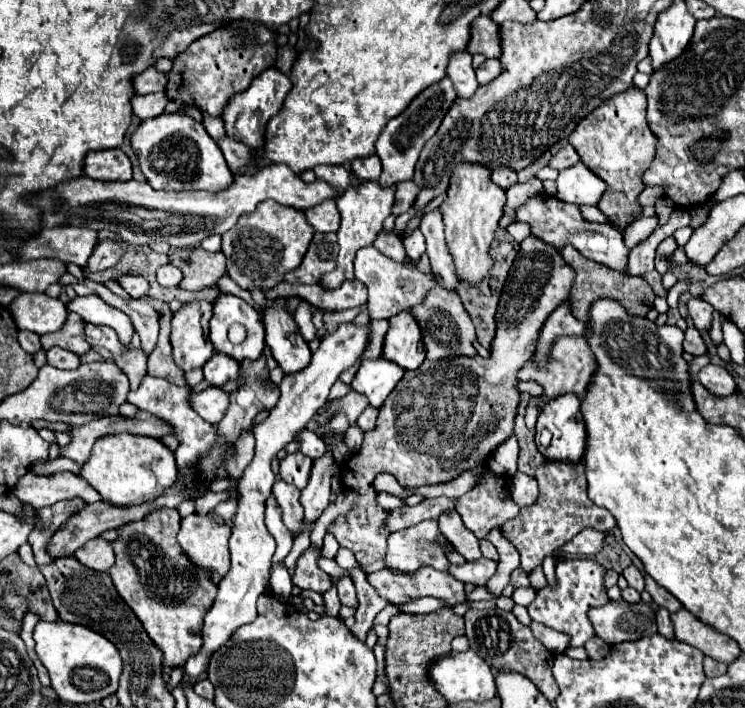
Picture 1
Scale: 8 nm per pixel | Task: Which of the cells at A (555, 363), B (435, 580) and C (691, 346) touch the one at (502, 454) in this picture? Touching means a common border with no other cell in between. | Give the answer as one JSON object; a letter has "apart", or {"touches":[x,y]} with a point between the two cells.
{"A":"apart","B":"apart","C":"apart"}

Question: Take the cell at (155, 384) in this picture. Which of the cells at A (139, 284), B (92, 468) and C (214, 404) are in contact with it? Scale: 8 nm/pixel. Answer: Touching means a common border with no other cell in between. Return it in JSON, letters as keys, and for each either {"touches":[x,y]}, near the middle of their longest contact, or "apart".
{"A":"apart","B":{"touches":[175,466]},"C":{"touches":[197,412]}}

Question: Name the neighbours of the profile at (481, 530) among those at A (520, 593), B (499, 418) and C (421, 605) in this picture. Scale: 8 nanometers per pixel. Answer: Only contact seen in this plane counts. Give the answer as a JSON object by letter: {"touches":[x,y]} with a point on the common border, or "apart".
{"A":"apart","B":{"touches":[477,462]},"C":"apart"}

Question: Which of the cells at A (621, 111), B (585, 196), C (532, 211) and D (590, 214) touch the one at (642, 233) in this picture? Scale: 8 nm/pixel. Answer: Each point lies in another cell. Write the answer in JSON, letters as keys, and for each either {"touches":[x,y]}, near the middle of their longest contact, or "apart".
{"A":{"touches":[631,222]},"B":"apart","C":{"touches":[624,240]},"D":"apart"}

